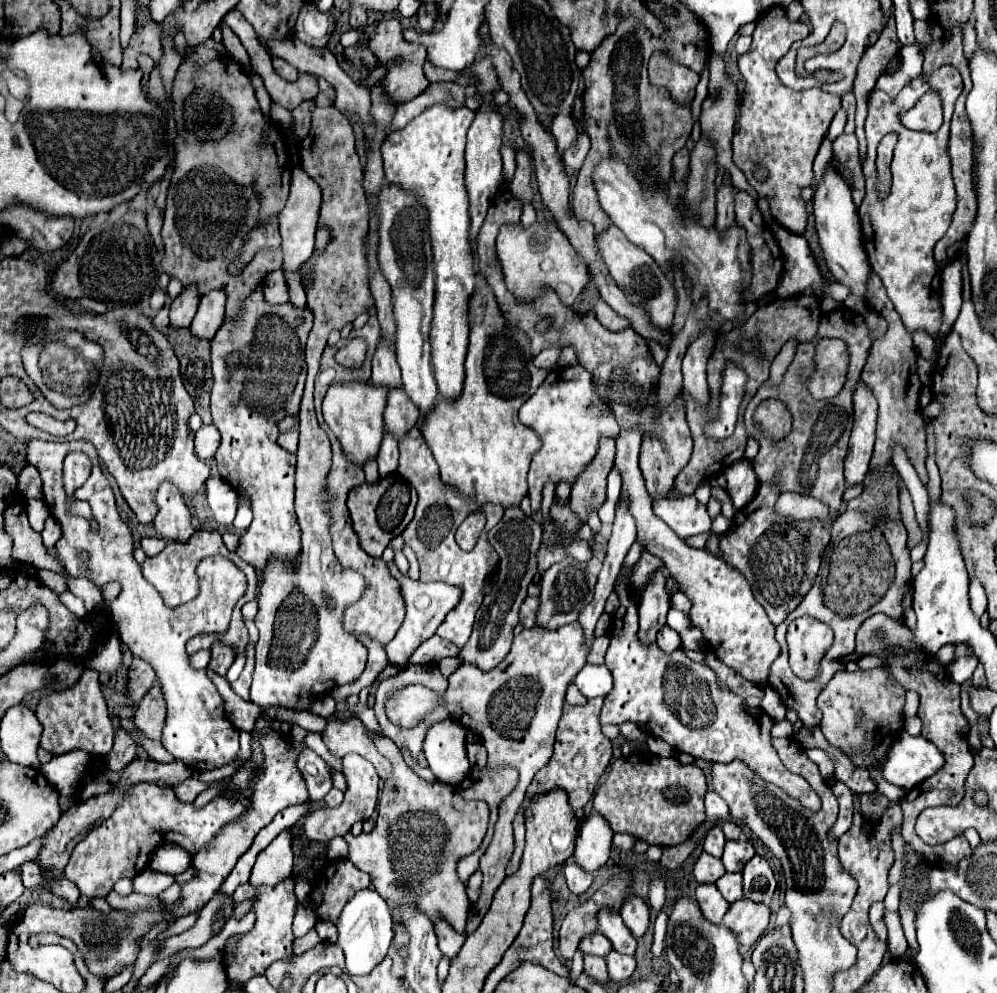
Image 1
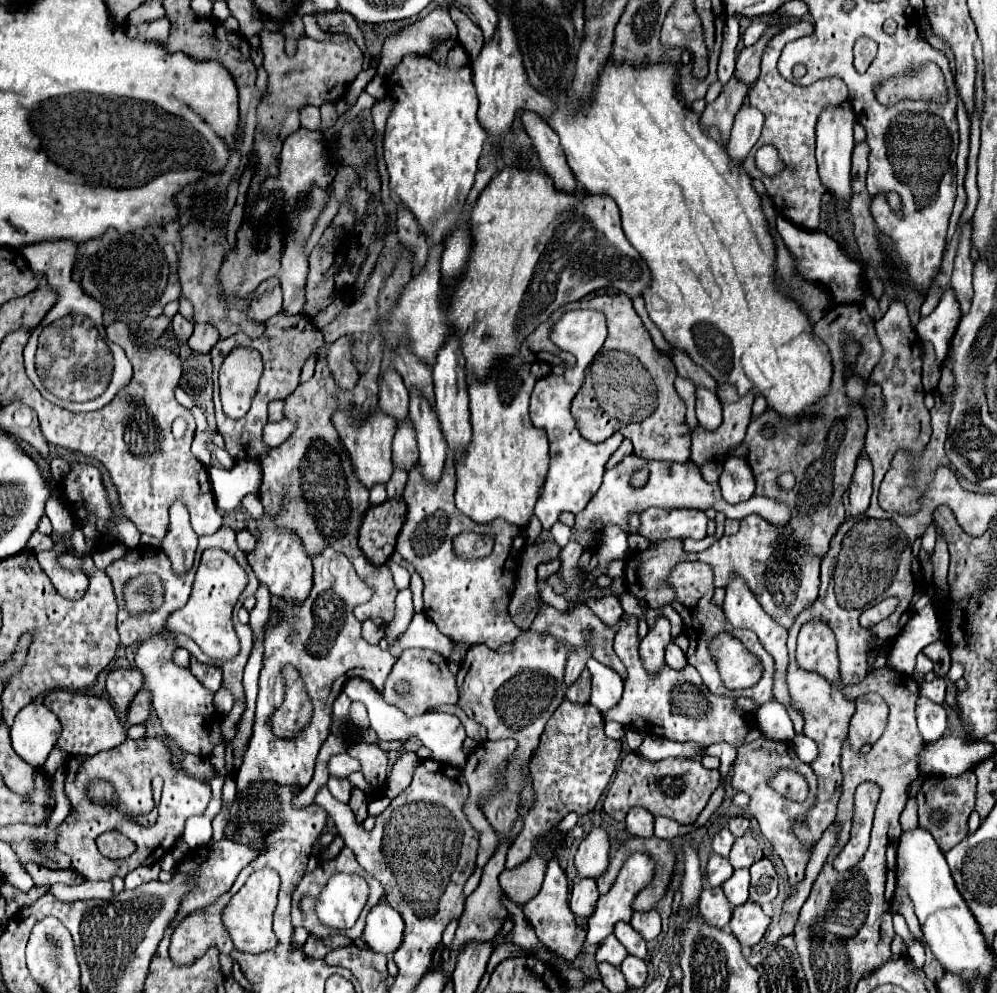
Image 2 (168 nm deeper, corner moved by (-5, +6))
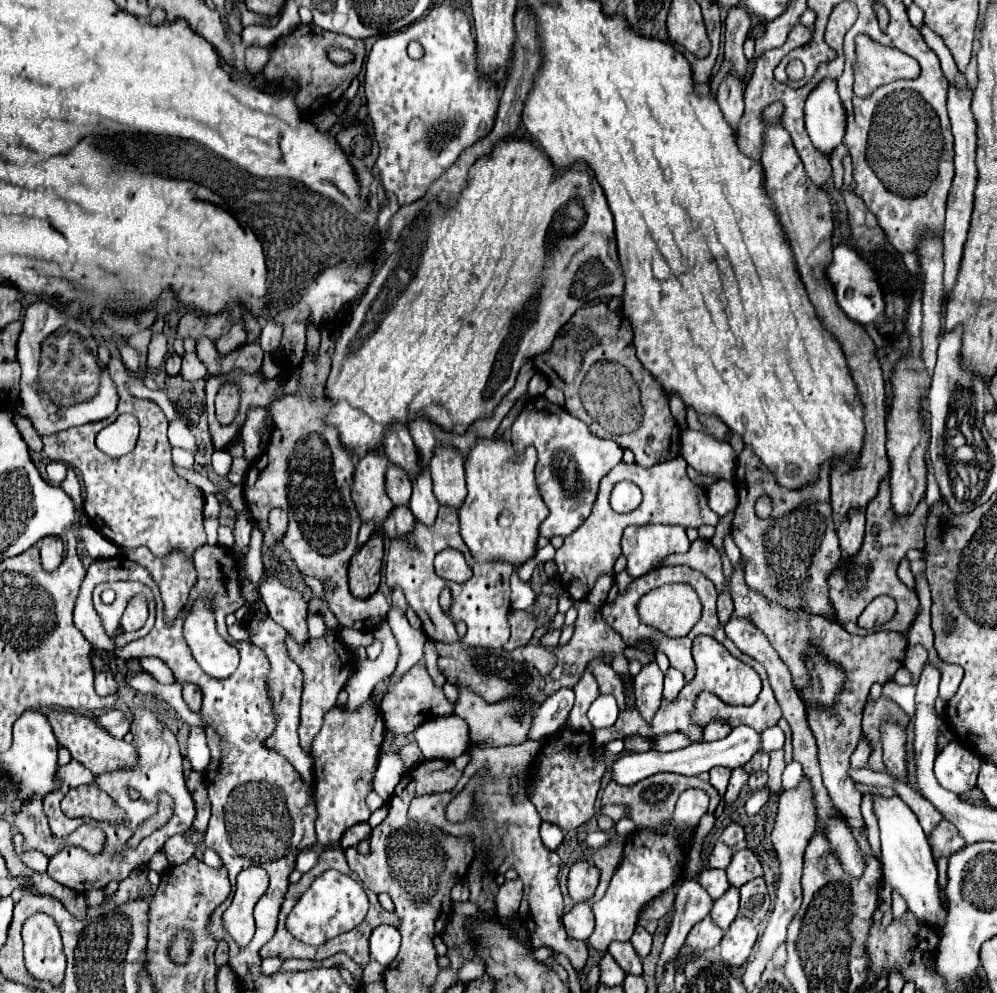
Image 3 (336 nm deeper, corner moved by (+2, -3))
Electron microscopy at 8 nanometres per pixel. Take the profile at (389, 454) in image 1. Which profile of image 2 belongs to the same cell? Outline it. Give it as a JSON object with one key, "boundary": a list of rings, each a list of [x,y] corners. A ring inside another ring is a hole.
{"boundary":[[[395,467],[391,479],[387,481],[387,495],[389,495],[389,499],[393,499],[393,497],[401,497],[405,483],[407,483],[407,471]]]}

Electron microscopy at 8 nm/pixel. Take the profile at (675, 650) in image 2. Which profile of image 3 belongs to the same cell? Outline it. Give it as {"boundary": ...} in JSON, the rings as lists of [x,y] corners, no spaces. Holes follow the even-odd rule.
{"boundary":[[[670,668],[668,674],[666,674],[666,678],[664,678],[664,698],[666,698],[666,700],[676,700],[676,696],[680,694],[680,688],[682,688],[684,684],[686,684],[686,682],[684,682],[682,672]]]}

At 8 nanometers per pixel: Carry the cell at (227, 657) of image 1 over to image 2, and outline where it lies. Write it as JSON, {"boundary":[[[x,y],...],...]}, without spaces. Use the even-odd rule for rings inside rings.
{"boundary":[[[191,659],[191,673],[211,691],[217,691],[221,681],[223,681],[223,671],[219,671],[219,667],[215,665],[203,665],[195,659]]]}

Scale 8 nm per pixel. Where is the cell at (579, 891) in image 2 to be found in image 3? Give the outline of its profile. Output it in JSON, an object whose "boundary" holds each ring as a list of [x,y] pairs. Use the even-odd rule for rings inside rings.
{"boundary":[[[588,902],[574,904],[574,908],[564,916],[564,926],[570,938],[576,940],[588,940],[594,932],[594,916]]]}

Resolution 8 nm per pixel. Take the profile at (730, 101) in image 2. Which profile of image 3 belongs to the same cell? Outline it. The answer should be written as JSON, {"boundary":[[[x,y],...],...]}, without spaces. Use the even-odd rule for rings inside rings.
{"boundary":[[[738,4],[736,8],[732,8],[728,12],[724,24],[726,24],[726,32],[724,32],[726,56],[724,56],[724,64],[722,64],[720,72],[710,80],[710,86],[712,86],[714,94],[718,92],[718,84],[722,82],[722,78],[728,70],[734,68],[740,76],[744,76],[746,70],[748,70],[748,62],[746,62],[744,52],[742,52],[742,44],[744,44],[744,40],[750,32],[750,26],[752,26],[748,10],[742,4]]]}

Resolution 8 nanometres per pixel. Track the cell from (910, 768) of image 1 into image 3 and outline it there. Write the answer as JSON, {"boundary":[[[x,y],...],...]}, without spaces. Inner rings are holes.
{"boundary":[[[950,742],[942,752],[938,752],[934,762],[934,776],[940,786],[954,792],[966,794],[976,786],[980,770],[980,758],[960,742]]]}

